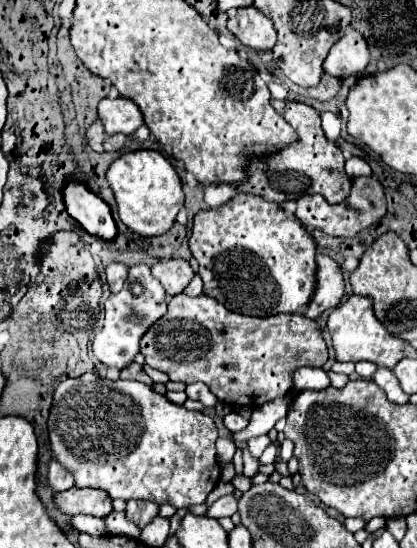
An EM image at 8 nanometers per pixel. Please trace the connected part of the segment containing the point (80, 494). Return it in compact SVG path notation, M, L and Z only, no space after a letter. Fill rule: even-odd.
M70 488L54 496L54 504L64 514L90 514L90 516L106 516L112 512L112 504L106 492L94 488Z

